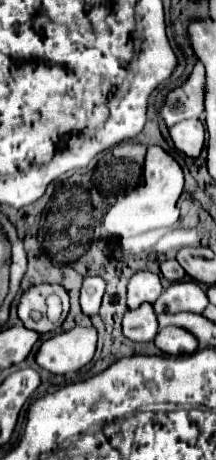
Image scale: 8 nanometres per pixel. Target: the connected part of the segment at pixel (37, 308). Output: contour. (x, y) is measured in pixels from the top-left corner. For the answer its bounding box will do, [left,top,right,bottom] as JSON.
[18,285,70,335]

